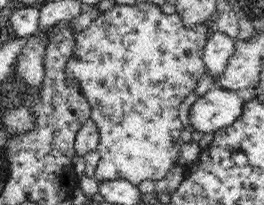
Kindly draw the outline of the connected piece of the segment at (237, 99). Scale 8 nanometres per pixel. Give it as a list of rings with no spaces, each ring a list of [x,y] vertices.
[[[212,87],[191,107],[192,130],[216,133],[225,129],[244,115],[244,105],[248,101],[245,92]]]

